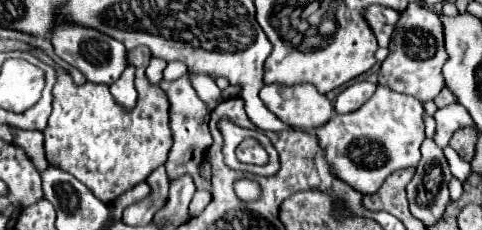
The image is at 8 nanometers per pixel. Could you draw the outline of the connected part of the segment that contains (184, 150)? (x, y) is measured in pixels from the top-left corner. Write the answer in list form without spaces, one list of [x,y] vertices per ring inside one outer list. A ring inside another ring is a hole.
[[[186,76],[178,78],[178,80],[162,80],[160,88],[168,94],[168,102],[170,102],[170,130],[174,136],[174,146],[168,154],[166,160],[166,172],[170,182],[182,178],[182,176],[192,176],[196,190],[212,190],[212,182],[204,180],[202,176],[202,162],[208,150],[208,144],[212,144],[210,132],[208,132],[208,120],[210,120],[210,108],[206,106],[206,102],[202,102],[198,98],[198,94],[194,92],[192,84],[188,82]]]

